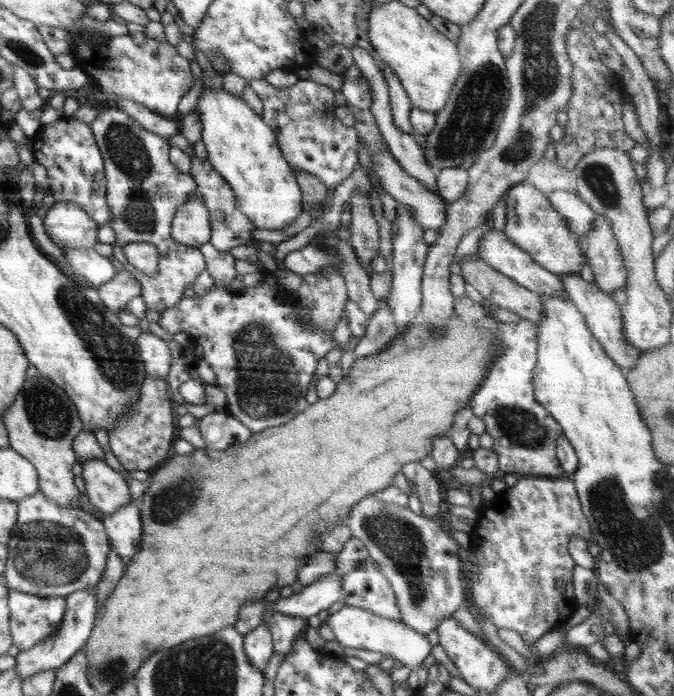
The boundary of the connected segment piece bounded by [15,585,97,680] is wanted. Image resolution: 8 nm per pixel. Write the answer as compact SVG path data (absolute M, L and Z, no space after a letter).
M96 585L76 590L71 595L64 597L64 600L66 600L66 613L64 613L64 619L62 619L58 631L44 637L44 641L36 643L32 649L24 650L15 657L17 672L21 680L27 680L42 670L57 670L83 648L88 637L92 634L97 612Z

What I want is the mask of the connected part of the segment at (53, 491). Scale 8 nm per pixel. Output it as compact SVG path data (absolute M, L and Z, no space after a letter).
M37 372L33 378L26 376L22 388L16 393L16 399L2 416L10 438L10 447L34 465L40 491L48 499L65 507L70 507L73 499L80 496L72 472L72 467L77 462L72 442L82 430L82 419L78 414L73 399L66 395L66 391Z

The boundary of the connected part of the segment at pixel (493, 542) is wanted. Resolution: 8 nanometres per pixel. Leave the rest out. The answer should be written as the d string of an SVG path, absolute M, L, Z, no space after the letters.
M521 476L514 486L479 506L477 515L476 526L464 540L477 562L476 566L471 562L470 595L480 608L480 615L488 618L496 628L513 630L526 644L535 643L546 632L560 629L579 607L573 591L575 562L568 550L568 537L591 538L591 528L582 512L574 481L566 476Z

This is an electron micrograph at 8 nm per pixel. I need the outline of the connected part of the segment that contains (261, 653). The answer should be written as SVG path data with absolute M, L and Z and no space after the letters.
M264 623L258 625L252 632L243 636L244 653L257 670L264 670L273 654L273 640L270 629Z

